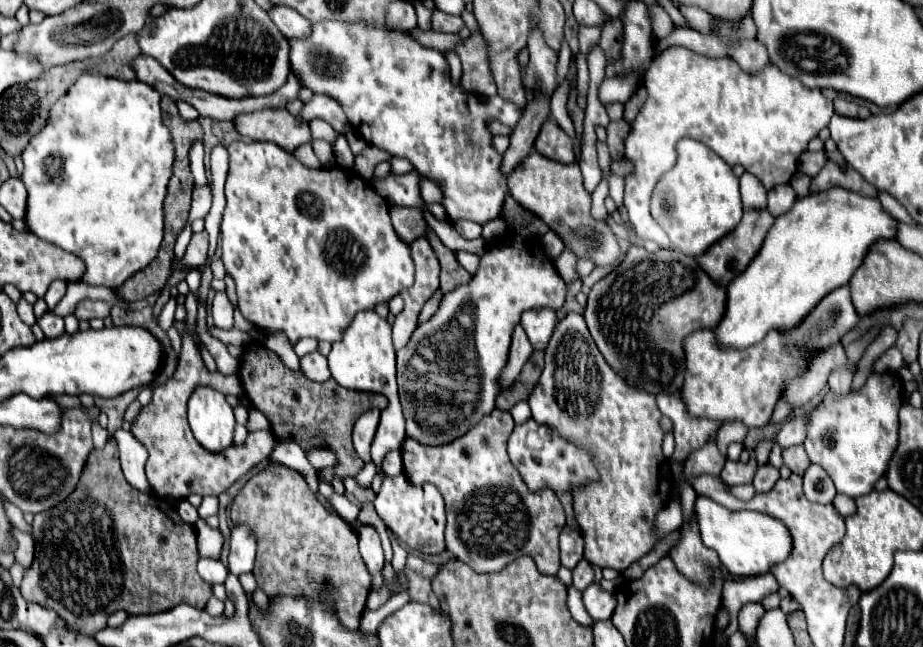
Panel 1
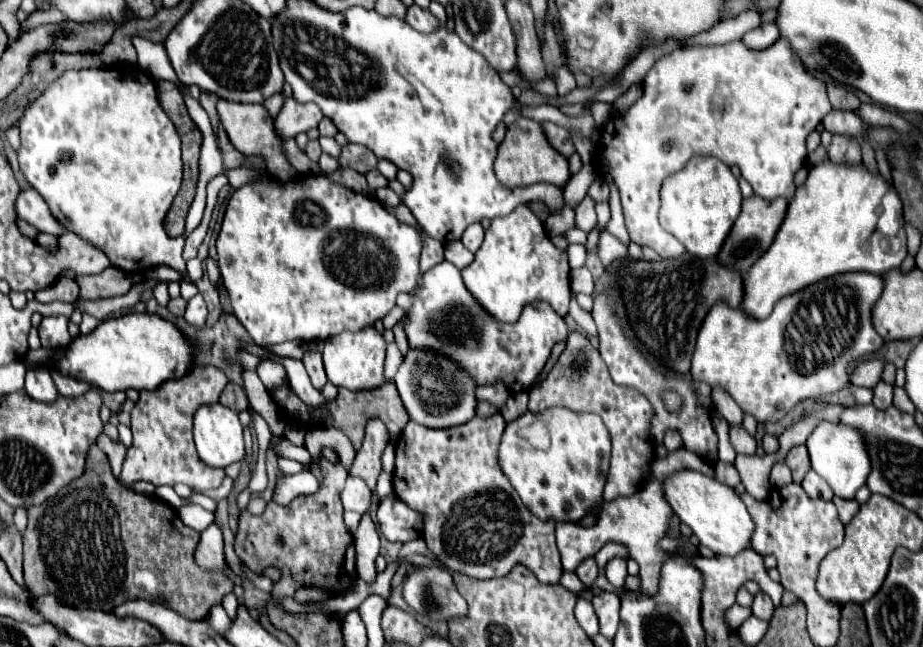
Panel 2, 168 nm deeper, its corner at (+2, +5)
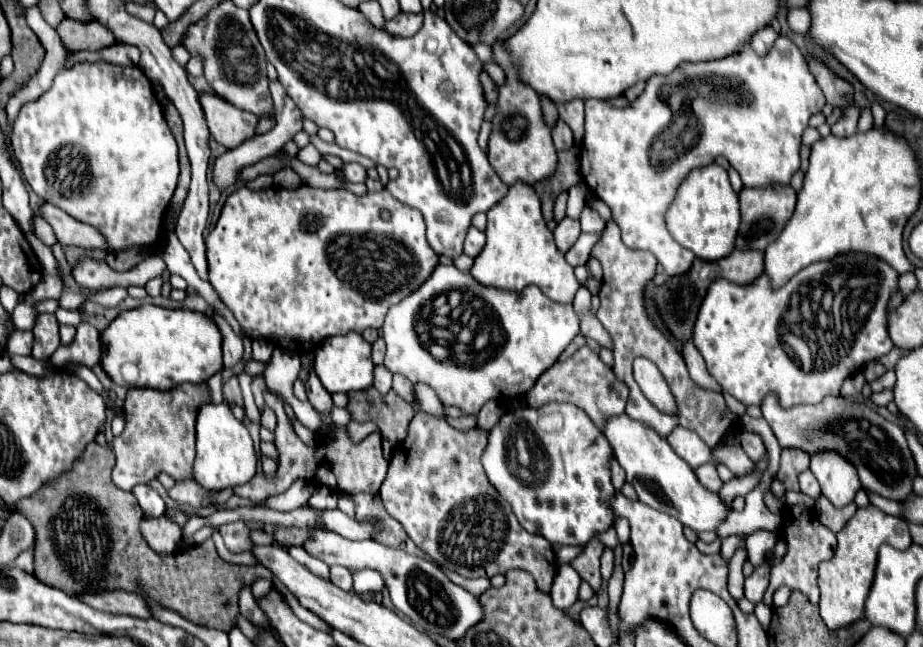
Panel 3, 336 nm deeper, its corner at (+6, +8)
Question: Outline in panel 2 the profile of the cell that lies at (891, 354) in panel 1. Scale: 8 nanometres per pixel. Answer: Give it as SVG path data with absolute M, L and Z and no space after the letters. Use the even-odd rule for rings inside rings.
M873 359L873 361L865 361L859 363L851 375L851 383L857 387L867 387L873 389L879 379L881 379L881 371L883 371L883 361L881 359Z

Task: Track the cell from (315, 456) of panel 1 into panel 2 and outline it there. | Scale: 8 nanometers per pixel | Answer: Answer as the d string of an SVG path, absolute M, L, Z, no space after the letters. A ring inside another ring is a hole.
M349 475L341 493L341 501L345 511L357 511L359 515L363 515L371 505L371 491L367 489L363 479Z

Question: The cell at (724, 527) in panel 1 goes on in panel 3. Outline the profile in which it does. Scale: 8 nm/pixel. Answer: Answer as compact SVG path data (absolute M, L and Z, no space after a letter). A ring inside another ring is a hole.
M621 414L609 418L603 434L615 450L619 464L627 472L627 482L633 484L641 502L677 518L683 526L689 526L697 534L717 532L717 528L727 520L729 506L725 500L717 492L707 490L699 482L695 470L685 460L681 460L669 442L657 436L657 432L653 432L649 426L629 420L627 414Z

